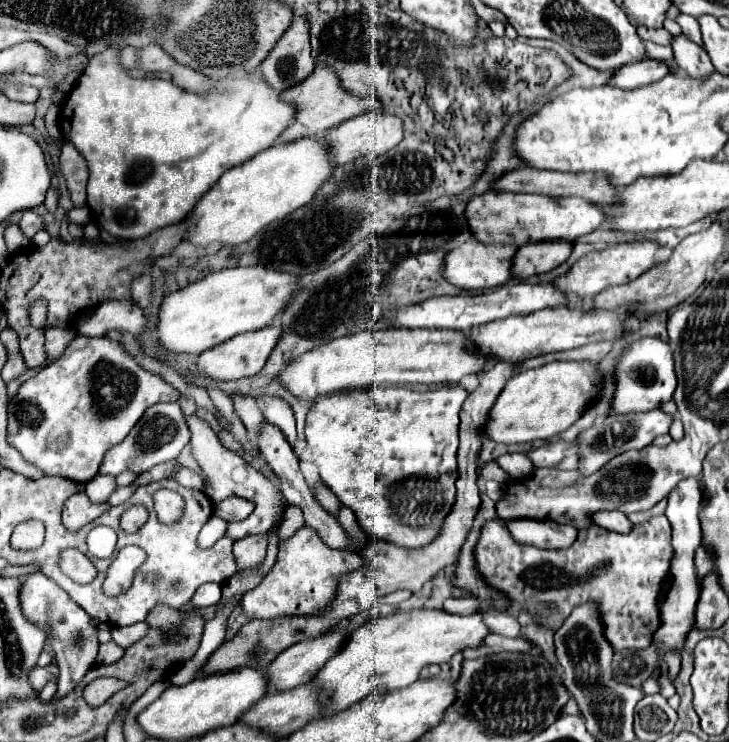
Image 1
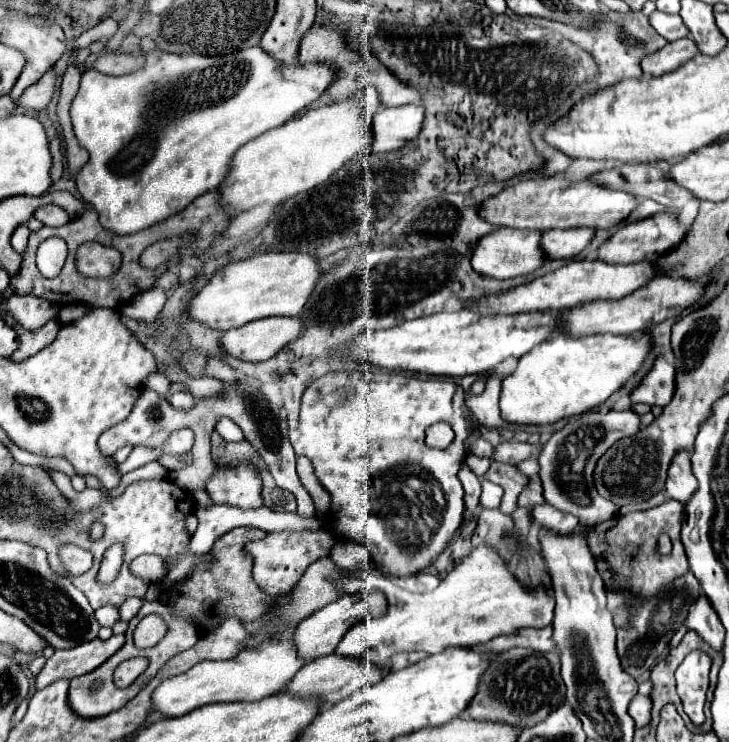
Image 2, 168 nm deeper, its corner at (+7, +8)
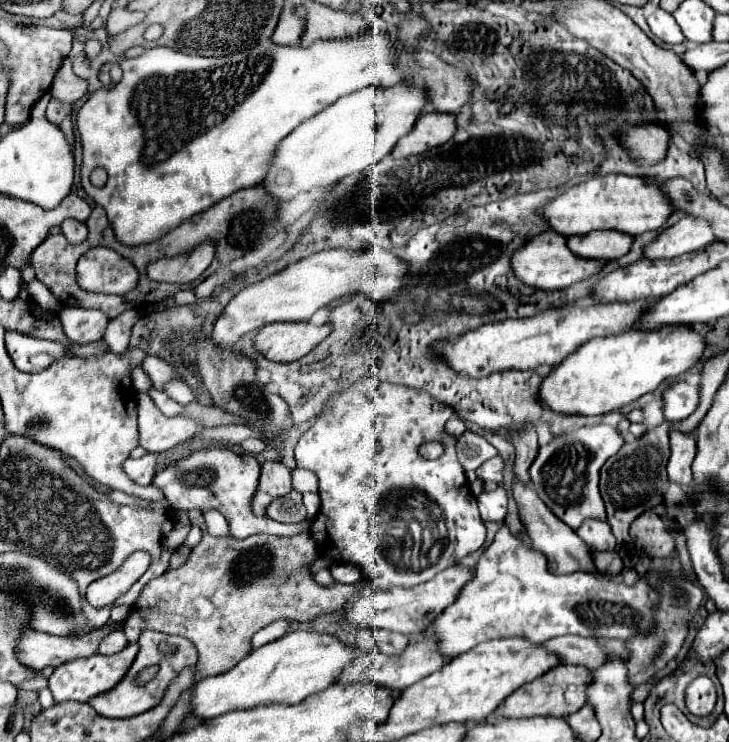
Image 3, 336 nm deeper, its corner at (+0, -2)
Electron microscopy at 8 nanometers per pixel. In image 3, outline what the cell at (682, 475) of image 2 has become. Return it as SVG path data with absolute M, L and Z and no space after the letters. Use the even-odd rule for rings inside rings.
M670 430L670 450L668 476L672 482L678 482L686 490L692 486L692 460L696 456L696 440L690 432Z

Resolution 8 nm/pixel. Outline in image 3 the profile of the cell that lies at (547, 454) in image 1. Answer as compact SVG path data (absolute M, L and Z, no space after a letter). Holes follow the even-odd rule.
M500 456L484 462L478 470L476 470L476 476L484 482L496 482L500 484L502 482L502 470L504 470L504 460Z

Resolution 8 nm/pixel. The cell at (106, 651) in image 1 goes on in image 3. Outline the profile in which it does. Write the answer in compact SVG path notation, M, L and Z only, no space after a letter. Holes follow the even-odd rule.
M128 644L122 652L112 654L112 656L102 656L102 654L92 654L88 658L78 658L72 662L66 662L62 666L58 666L54 670L54 674L50 676L50 692L54 696L56 702L66 702L66 700L74 700L74 702L88 702L98 694L104 694L108 690L112 690L130 670L136 654L138 654L138 644Z

